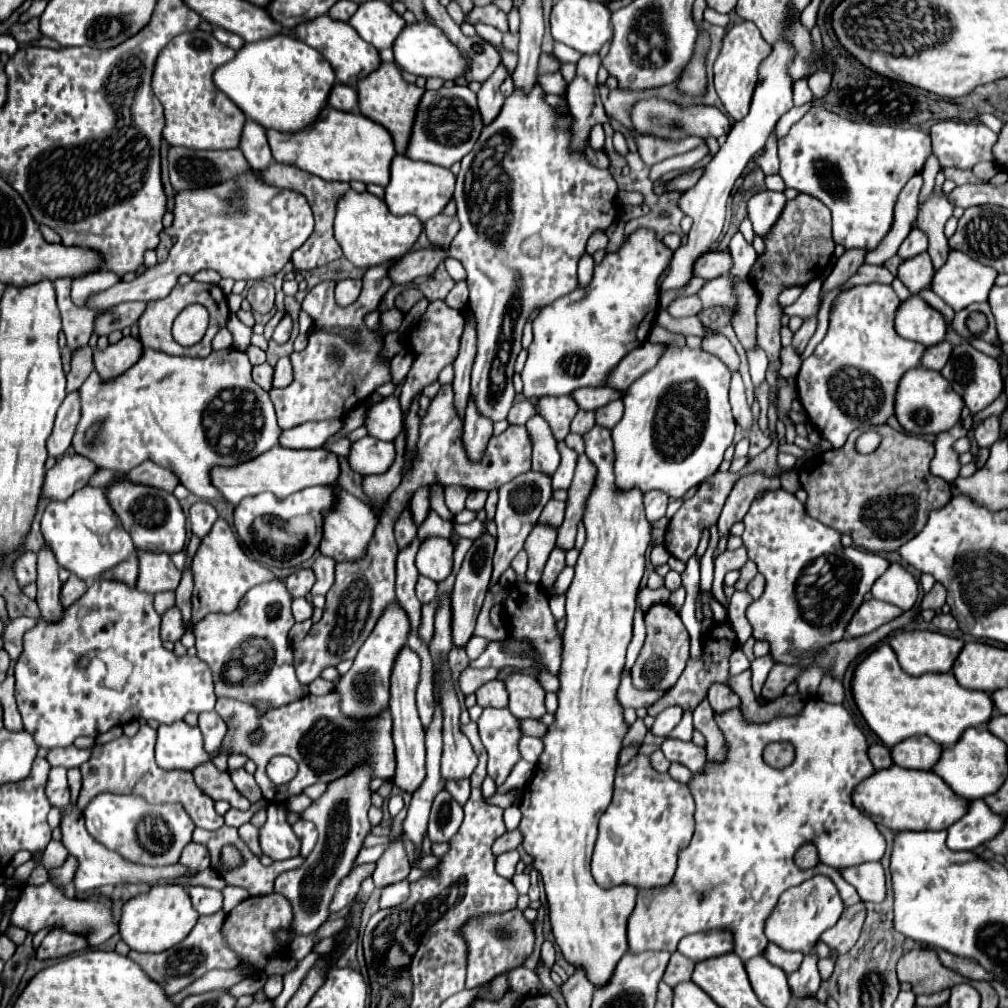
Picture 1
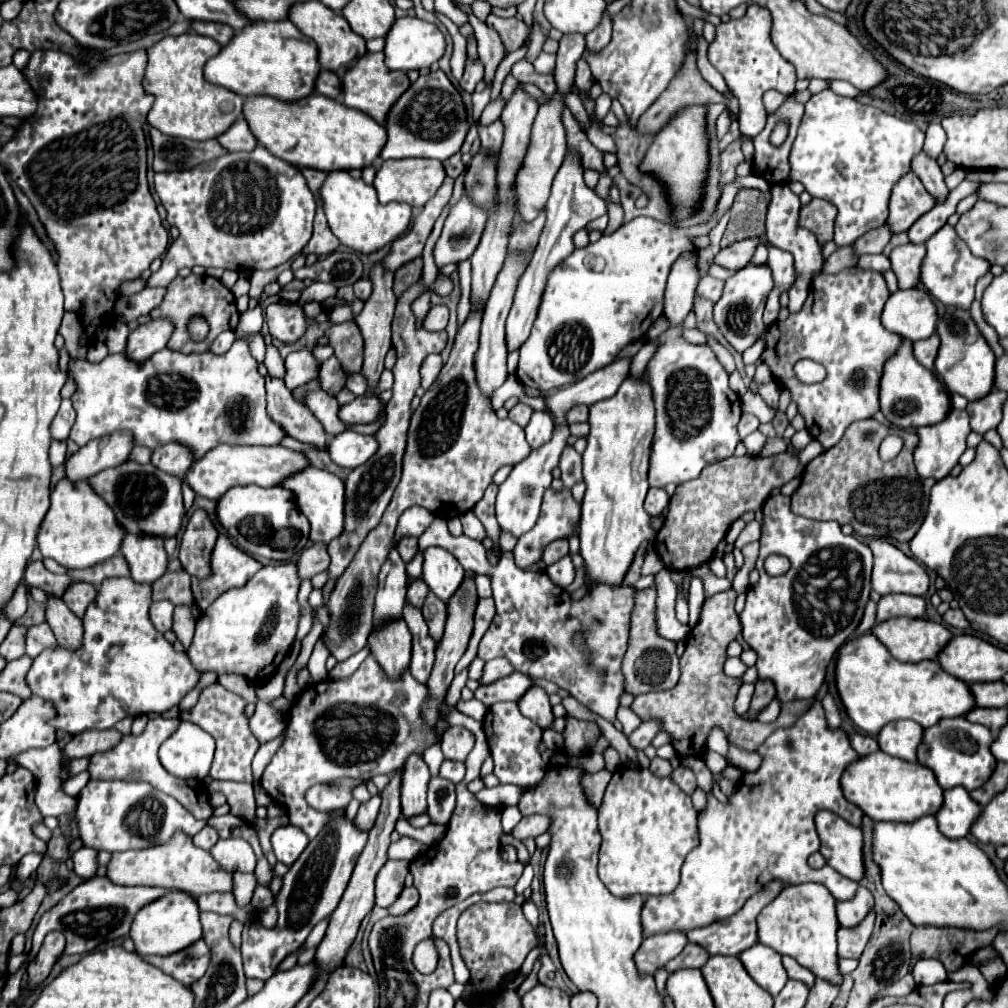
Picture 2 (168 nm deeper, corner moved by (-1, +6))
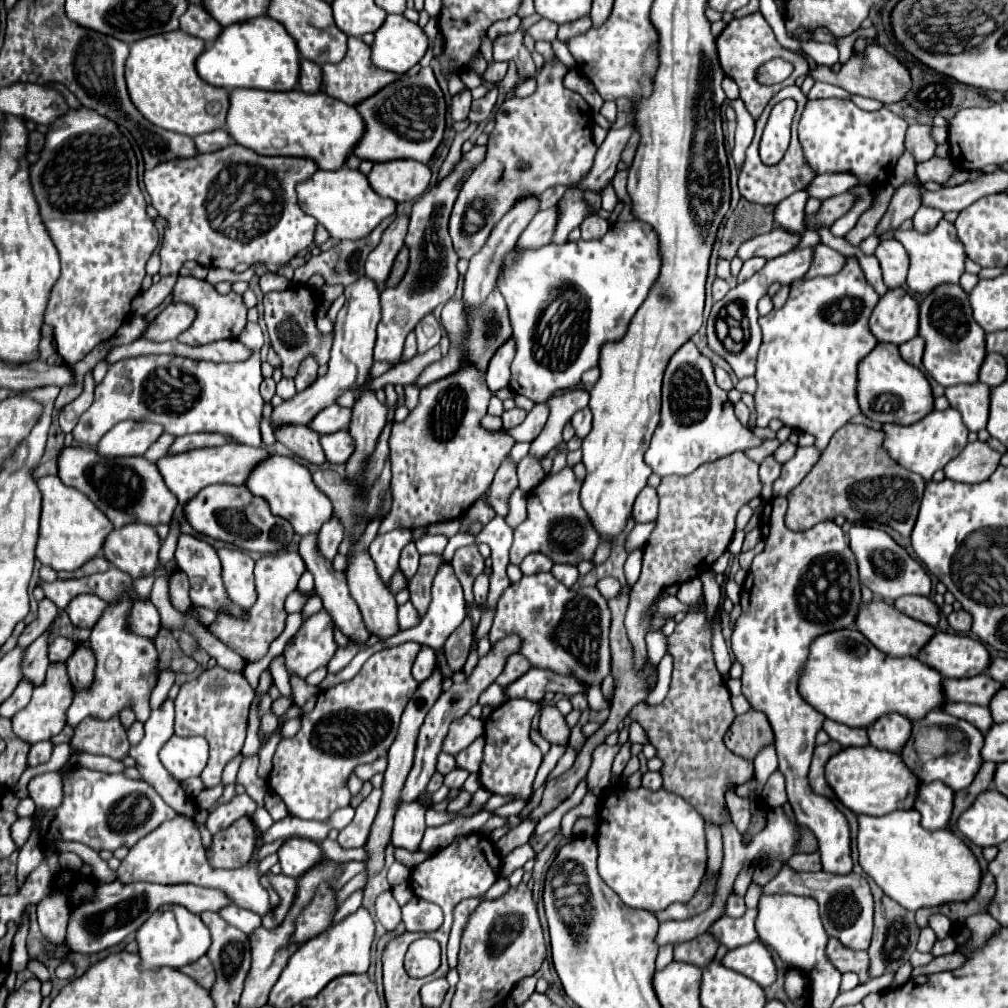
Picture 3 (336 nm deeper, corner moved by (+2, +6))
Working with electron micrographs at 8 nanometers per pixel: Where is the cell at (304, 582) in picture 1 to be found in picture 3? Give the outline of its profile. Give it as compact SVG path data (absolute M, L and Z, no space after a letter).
M331 518L329 522L325 522L325 526L319 530L319 544L317 550L325 560L333 560L337 554L337 546L341 542L343 534L341 534L341 526L337 526L337 520Z

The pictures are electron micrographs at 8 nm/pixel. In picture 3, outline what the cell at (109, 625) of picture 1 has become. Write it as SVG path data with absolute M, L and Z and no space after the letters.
M121 594L117 600L109 602L103 616L91 630L89 642L97 660L95 678L87 688L73 688L73 704L67 708L67 724L75 728L85 718L109 720L123 712L125 708L135 712L136 720L145 722L149 718L149 696L157 686L157 648L153 640L141 638L129 630L129 612L133 608L133 598Z

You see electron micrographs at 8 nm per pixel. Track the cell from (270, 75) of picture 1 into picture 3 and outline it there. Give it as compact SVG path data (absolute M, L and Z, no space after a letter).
M261 16L223 28L221 36L197 58L197 72L205 82L219 88L261 88L285 92L297 88L301 54L297 42L281 22Z

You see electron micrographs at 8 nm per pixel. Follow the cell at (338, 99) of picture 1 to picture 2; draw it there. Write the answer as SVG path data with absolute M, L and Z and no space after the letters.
M320 70L316 82L314 82L314 92L340 100L342 96L342 88L340 88L340 78L336 74L332 74L330 70Z

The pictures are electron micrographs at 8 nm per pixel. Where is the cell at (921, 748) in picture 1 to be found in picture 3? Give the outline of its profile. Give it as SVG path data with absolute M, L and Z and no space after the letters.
M887 714L867 728L869 742L879 750L901 752L911 734L911 722L901 714Z

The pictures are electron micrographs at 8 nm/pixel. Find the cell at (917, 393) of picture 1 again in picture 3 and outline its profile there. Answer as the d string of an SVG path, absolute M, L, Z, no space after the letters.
M877 344L871 354L867 354L861 360L861 370L859 370L859 384L857 384L857 396L861 400L861 412L881 424L895 422L909 426L911 422L919 422L927 414L933 412L935 398L931 392L931 386L925 378L925 374L903 362L899 354L899 346L895 344Z

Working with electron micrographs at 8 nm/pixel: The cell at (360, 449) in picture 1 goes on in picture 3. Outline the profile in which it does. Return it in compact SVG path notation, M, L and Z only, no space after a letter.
M347 430L325 434L321 438L321 446L325 450L327 462L331 464L345 464L355 450L355 442Z

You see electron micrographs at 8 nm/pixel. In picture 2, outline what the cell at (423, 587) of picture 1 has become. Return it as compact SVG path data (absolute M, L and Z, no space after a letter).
M416 580L414 584L408 586L406 602L412 604L412 606L416 606L416 608L420 608L422 602L424 602L424 598L426 598L426 594L428 594L428 586L426 586L426 582L424 582L424 580Z

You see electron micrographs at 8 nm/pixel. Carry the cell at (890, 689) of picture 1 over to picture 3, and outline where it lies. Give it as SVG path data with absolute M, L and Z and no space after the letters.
M857 628L823 634L813 642L799 690L801 696L829 720L851 728L867 728L891 712L917 722L929 712L941 710L947 702L943 676L937 674L937 670L913 656L891 658L879 652Z

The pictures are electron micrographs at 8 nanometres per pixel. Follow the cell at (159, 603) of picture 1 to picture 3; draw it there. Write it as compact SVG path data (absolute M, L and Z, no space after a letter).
M175 570L169 580L169 600L179 612L187 612L193 602L189 598L189 580L183 570Z

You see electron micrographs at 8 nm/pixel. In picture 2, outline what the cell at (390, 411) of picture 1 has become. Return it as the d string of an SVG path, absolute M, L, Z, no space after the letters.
M362 396L362 398L354 398L352 402L340 406L338 408L338 418L346 426L368 424L368 422L374 422L380 416L380 410L382 410L382 404L380 404L378 398Z

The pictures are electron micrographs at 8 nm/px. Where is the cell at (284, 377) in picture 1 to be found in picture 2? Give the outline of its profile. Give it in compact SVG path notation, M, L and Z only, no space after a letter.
M298 350L286 356L286 386L290 390L296 390L304 384L308 384L308 380L316 378L320 370L320 362L316 362L316 358L312 358L312 350Z

